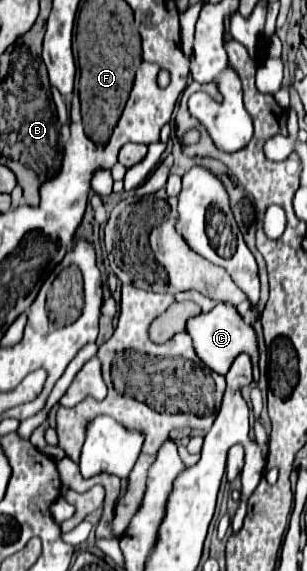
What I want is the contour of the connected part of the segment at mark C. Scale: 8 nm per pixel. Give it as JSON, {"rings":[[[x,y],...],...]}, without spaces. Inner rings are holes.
{"rings":[[[218,304],[208,314],[198,314],[194,318],[190,318],[186,322],[186,332],[194,340],[196,354],[202,358],[202,362],[206,362],[206,366],[210,366],[210,370],[214,370],[218,374],[226,374],[226,370],[230,370],[234,358],[238,354],[246,352],[246,354],[250,354],[253,364],[253,380],[255,382],[259,381],[260,370],[257,364],[259,360],[258,338],[256,338],[256,332],[254,332],[252,324],[244,322],[244,318],[238,314],[238,310],[234,306]]]}

